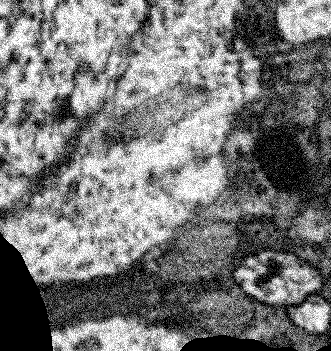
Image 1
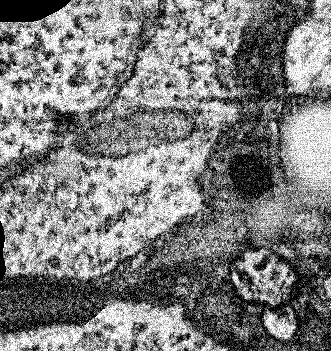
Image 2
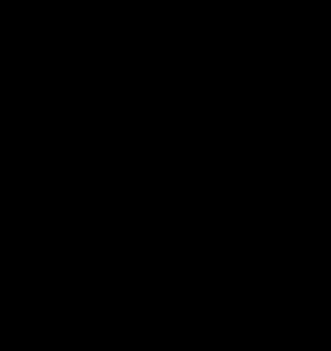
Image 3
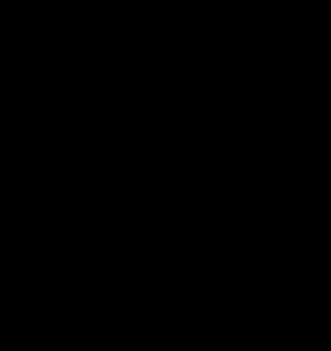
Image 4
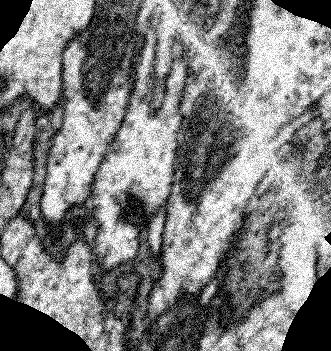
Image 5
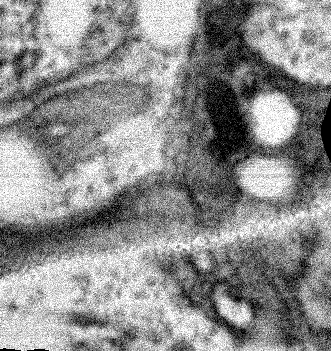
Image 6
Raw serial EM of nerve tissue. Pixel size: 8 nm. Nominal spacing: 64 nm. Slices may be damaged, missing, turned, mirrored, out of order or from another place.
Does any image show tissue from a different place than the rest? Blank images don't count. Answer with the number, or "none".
5

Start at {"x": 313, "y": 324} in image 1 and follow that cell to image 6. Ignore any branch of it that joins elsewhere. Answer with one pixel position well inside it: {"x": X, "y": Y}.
{"x": 234, "y": 309}

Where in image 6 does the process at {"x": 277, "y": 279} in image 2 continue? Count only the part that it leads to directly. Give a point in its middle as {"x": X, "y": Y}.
{"x": 205, "y": 264}

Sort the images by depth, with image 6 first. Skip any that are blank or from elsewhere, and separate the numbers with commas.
6, 2, 1

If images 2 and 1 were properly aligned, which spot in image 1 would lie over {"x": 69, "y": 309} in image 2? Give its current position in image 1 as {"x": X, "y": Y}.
{"x": 101, "y": 298}

